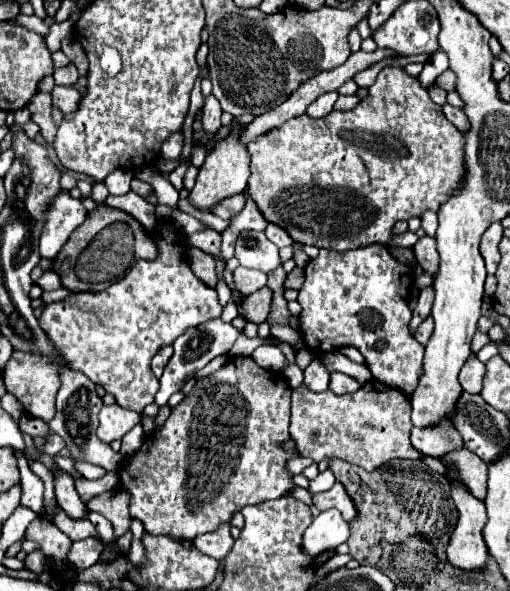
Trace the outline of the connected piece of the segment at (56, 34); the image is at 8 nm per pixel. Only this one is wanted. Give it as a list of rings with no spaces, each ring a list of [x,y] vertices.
[[[70,20],[63,21],[62,23],[53,23],[50,26],[50,31],[45,37],[46,45],[51,53],[60,50],[61,42],[73,33],[73,25]]]

